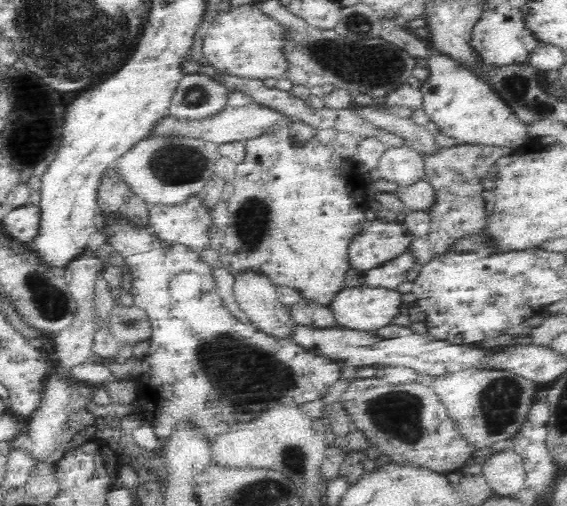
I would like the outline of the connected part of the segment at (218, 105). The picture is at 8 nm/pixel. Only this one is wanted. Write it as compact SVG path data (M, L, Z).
M205 72L188 74L173 91L167 113L179 120L203 120L236 100L222 83L213 81Z

